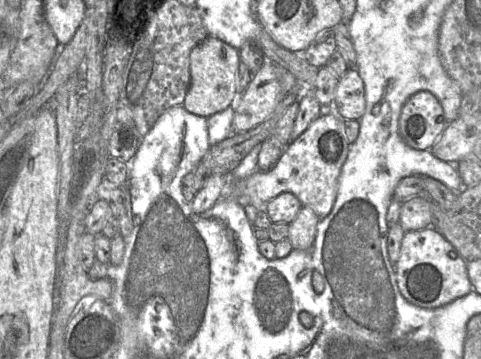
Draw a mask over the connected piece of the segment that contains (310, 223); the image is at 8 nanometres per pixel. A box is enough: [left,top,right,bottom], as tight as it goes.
[287,205,319,249]

